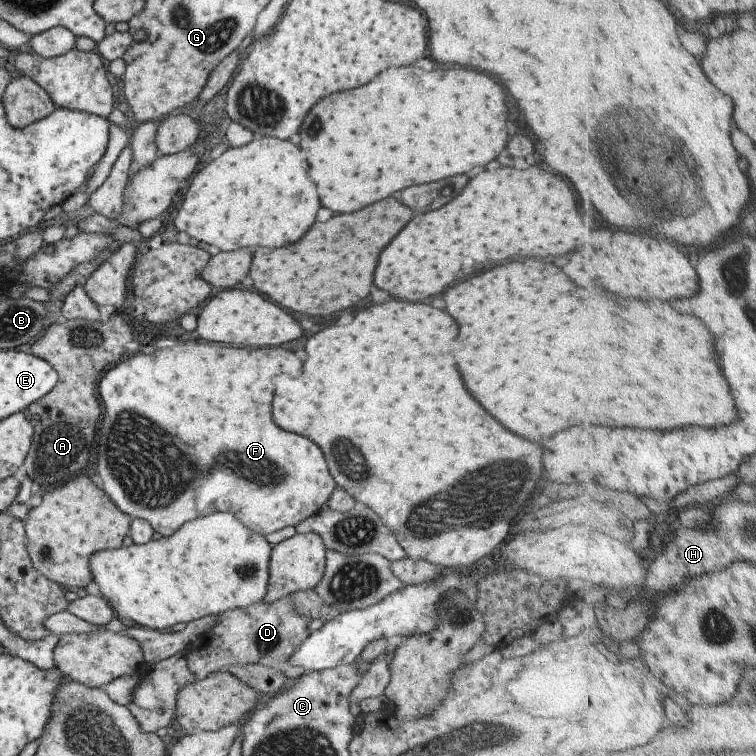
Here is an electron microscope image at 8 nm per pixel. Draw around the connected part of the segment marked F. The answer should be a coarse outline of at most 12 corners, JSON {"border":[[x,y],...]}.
{"border":[[187,342],[96,384],[95,468],[161,536],[263,534],[336,484],[271,422],[283,348]]}

